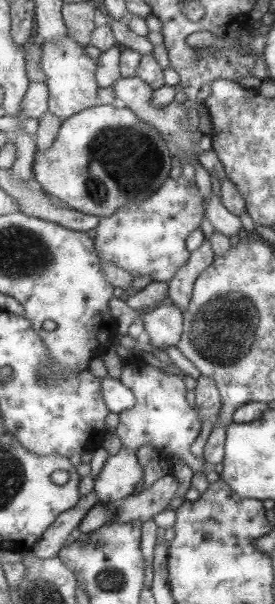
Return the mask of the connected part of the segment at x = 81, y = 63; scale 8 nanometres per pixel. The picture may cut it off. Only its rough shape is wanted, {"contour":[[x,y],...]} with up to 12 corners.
{"contour":[[69,36],[43,41],[50,111],[99,105],[99,60]]}

